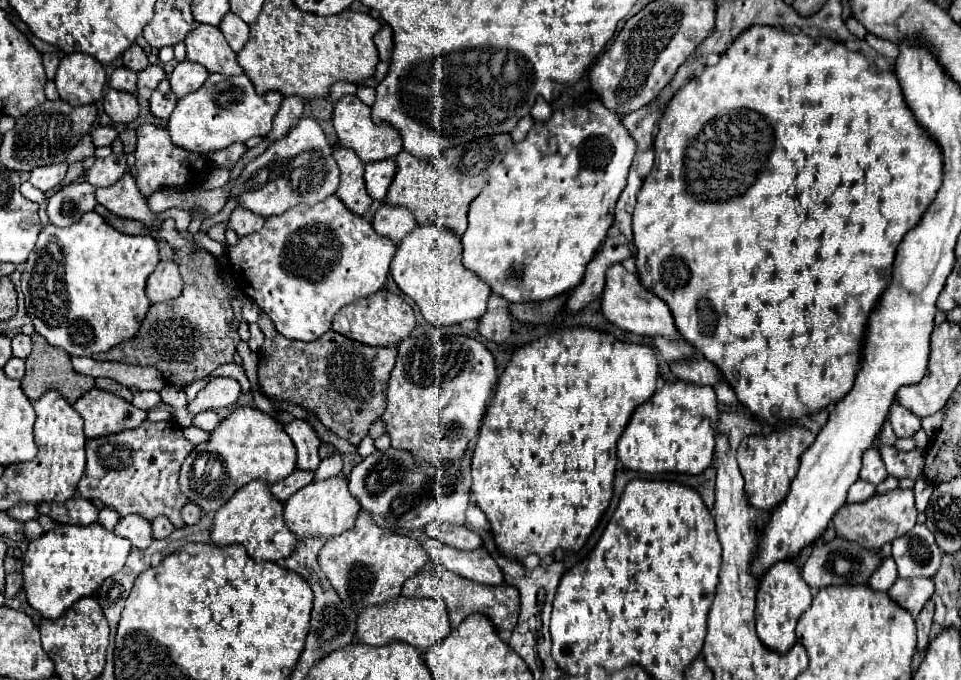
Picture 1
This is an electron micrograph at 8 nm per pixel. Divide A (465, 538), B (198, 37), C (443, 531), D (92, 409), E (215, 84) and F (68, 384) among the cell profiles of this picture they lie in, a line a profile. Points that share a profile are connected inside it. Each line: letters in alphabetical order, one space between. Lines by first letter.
A C
B
D
E
F

